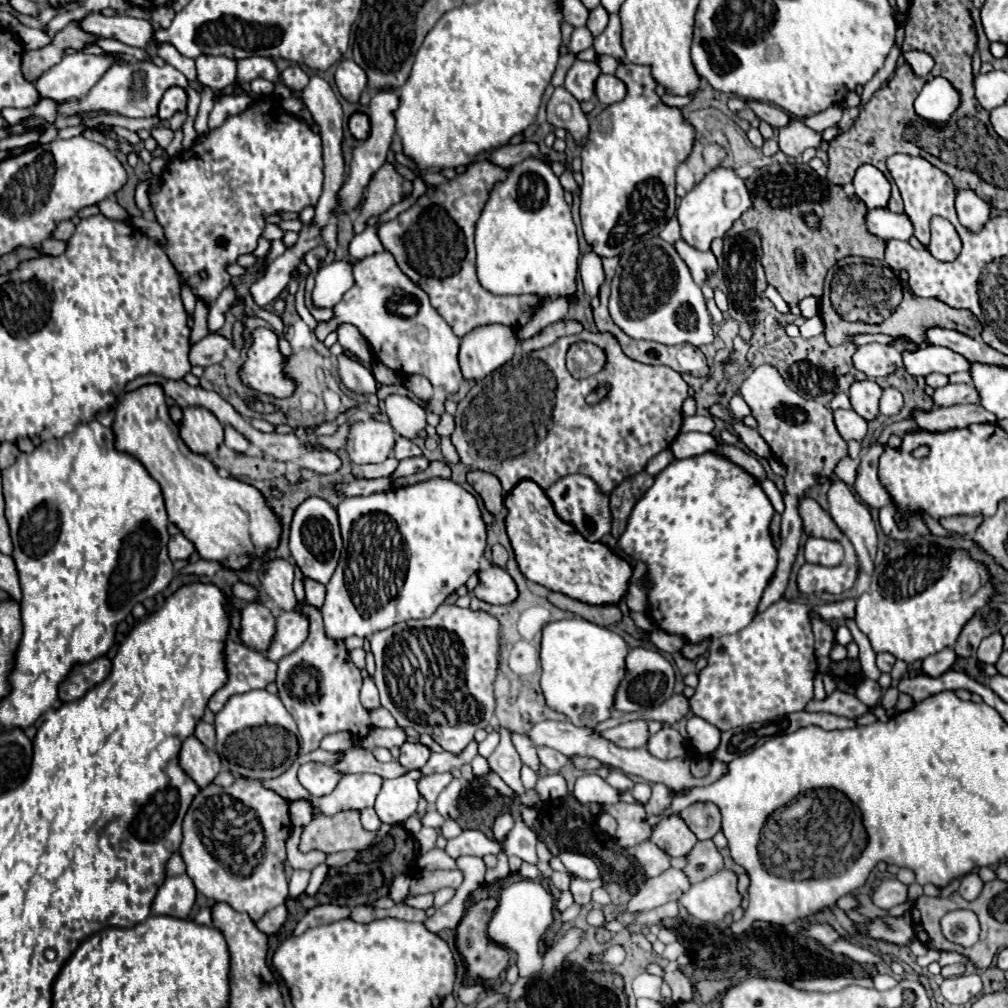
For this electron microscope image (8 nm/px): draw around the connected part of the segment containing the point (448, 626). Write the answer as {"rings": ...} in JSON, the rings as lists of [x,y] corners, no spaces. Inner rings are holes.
{"rings":[[[442,603],[432,617],[396,623],[374,633],[370,637],[370,649],[376,657],[376,673],[372,679],[380,691],[380,705],[388,709],[402,727],[428,733],[442,749],[460,753],[474,739],[476,729],[486,729],[494,713],[492,683],[498,669],[498,629],[498,619],[486,611]]]}

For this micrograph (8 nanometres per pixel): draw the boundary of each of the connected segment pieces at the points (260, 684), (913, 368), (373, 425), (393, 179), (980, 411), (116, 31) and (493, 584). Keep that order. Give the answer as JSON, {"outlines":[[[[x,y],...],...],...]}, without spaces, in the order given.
{"outlines":[[[[226,637],[224,663],[228,681],[208,701],[208,709],[212,713],[218,713],[232,695],[252,689],[264,689],[276,679],[276,663],[268,661],[262,653],[252,651],[230,637]]],[[[922,345],[918,351],[914,353],[908,353],[908,351],[902,351],[904,355],[904,367],[908,369],[910,375],[930,375],[930,373],[944,373],[944,375],[950,375],[950,373],[956,373],[956,371],[968,371],[970,367],[970,361],[964,359],[964,355],[956,355],[952,349],[948,347],[934,347],[934,345]]],[[[358,421],[350,427],[348,437],[348,453],[352,463],[364,465],[364,463],[382,463],[388,459],[394,447],[394,429],[390,423],[382,421]]],[[[384,163],[380,171],[372,177],[368,191],[364,195],[364,203],[360,205],[358,215],[354,217],[354,233],[362,233],[370,217],[378,217],[388,211],[392,205],[402,201],[412,191],[412,183],[406,181],[390,163]]],[[[952,405],[932,407],[930,411],[914,409],[912,421],[926,431],[948,431],[968,427],[972,423],[996,423],[996,417],[980,405]]],[[[90,13],[82,19],[82,29],[106,39],[116,39],[124,45],[148,49],[152,43],[152,23],[134,17],[104,17],[100,13]]],[[[488,565],[480,571],[480,583],[476,585],[474,595],[492,605],[508,605],[516,601],[518,587],[506,569]]]]}

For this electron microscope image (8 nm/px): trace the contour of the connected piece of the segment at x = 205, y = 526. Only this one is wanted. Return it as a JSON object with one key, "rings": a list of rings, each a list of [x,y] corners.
{"rings":[[[156,383],[138,387],[136,391],[128,391],[120,397],[116,409],[114,409],[114,423],[112,431],[116,435],[116,449],[124,451],[128,455],[134,455],[146,471],[160,483],[162,495],[166,501],[168,519],[194,543],[198,555],[206,561],[218,561],[226,569],[244,569],[252,563],[252,559],[262,557],[270,549],[276,549],[280,543],[282,523],[274,509],[268,507],[264,495],[234,477],[220,477],[216,467],[204,457],[192,453],[186,443],[178,435],[178,425],[168,415],[168,405],[164,397],[164,389],[156,387]]]}

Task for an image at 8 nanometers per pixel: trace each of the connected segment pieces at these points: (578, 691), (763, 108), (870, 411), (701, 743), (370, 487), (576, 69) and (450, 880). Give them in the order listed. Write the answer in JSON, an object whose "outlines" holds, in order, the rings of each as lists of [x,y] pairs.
{"outlines":[[[[582,617],[548,623],[542,635],[542,693],[554,711],[568,717],[576,727],[596,727],[612,715],[616,687],[626,671],[626,641],[600,625]]],[[[746,99],[746,105],[756,113],[758,119],[770,123],[774,129],[784,127],[784,125],[788,123],[788,119],[790,119],[782,109],[778,109],[778,107],[774,107],[774,105],[766,105],[766,103],[752,101],[752,99]]],[[[856,381],[856,383],[852,383],[848,395],[850,395],[852,409],[860,417],[864,417],[866,421],[872,421],[878,415],[878,401],[880,401],[882,389],[874,381]]],[[[700,717],[688,719],[688,743],[702,755],[714,751],[720,743],[720,731]]],[[[382,477],[382,479],[354,479],[346,485],[338,485],[338,491],[344,493],[346,497],[352,495],[372,495],[380,491],[388,491],[392,487],[394,479],[392,477]]],[[[574,61],[566,75],[564,87],[578,99],[578,101],[590,101],[594,93],[594,83],[600,75],[600,67],[596,61],[584,63],[584,61]]],[[[460,869],[456,871],[428,871],[422,873],[420,877],[412,879],[408,895],[422,895],[422,893],[434,893],[442,887],[452,887],[458,889],[462,885],[462,873]]]]}

